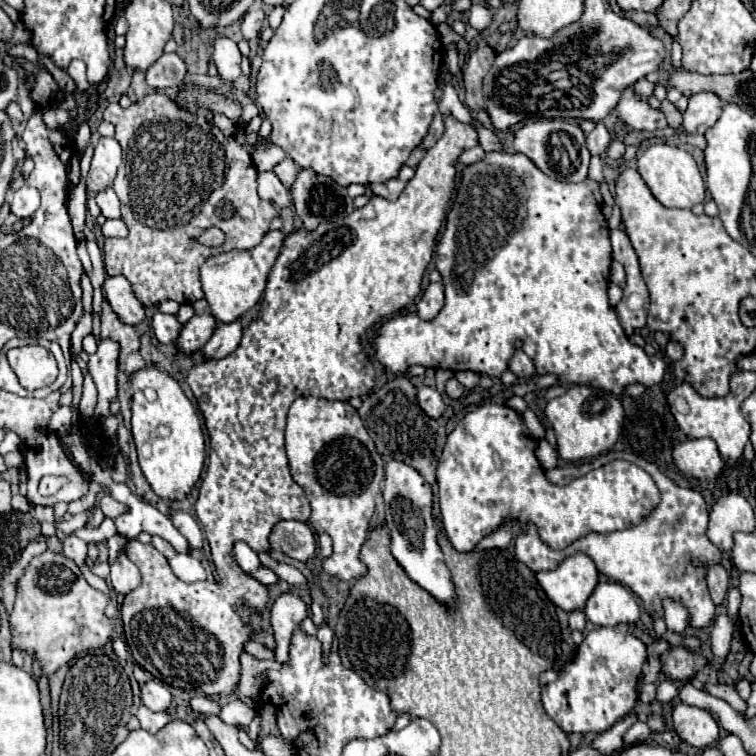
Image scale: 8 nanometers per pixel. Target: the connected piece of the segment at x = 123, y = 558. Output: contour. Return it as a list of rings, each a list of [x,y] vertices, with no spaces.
[[[120,552],[118,560],[110,566],[110,582],[118,596],[126,596],[142,584],[140,570],[128,560],[126,552]]]

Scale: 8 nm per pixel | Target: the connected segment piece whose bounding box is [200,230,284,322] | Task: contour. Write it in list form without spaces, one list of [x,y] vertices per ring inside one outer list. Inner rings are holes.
[[[270,230],[262,238],[262,242],[258,246],[254,246],[252,250],[222,252],[222,254],[210,256],[202,264],[200,280],[202,280],[204,298],[208,300],[210,312],[216,316],[218,322],[234,322],[258,304],[258,300],[266,288],[268,272],[272,270],[278,254],[282,250],[282,242],[284,242],[284,234],[280,230]]]

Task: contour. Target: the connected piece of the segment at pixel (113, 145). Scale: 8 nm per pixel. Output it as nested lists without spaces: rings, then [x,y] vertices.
[[[100,138],[100,142],[94,148],[86,190],[98,192],[110,186],[120,164],[122,164],[122,150],[116,138]]]

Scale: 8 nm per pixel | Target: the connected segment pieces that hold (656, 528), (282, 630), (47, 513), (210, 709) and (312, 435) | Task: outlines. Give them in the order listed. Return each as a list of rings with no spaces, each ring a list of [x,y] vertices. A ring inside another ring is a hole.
[[[608,452],[602,454],[596,460],[584,462],[584,464],[568,464],[568,466],[556,466],[546,472],[548,480],[556,486],[564,486],[570,480],[576,480],[584,474],[588,474],[592,468],[600,468],[612,460],[630,460],[638,464],[642,470],[646,470],[652,480],[656,482],[660,490],[660,504],[656,510],[648,514],[638,526],[618,530],[612,534],[588,534],[586,538],[580,538],[578,542],[572,542],[566,550],[550,550],[544,546],[544,542],[538,538],[534,526],[528,526],[524,534],[516,538],[516,558],[526,564],[534,574],[542,570],[554,570],[558,568],[566,556],[574,556],[578,552],[590,556],[598,568],[600,574],[604,574],[610,582],[618,582],[626,588],[630,588],[642,602],[648,612],[648,616],[664,616],[664,600],[676,600],[688,610],[688,624],[694,630],[706,628],[712,618],[716,616],[716,604],[710,598],[708,586],[706,586],[706,574],[708,568],[722,562],[722,552],[708,540],[706,526],[708,526],[708,506],[700,492],[688,490],[674,484],[664,472],[658,470],[654,462],[648,462],[640,456],[634,456],[630,452]]]
[[[282,594],[272,606],[272,630],[276,638],[276,660],[290,662],[290,642],[296,630],[302,628],[302,620],[308,616],[308,604],[296,594]]]
[[[30,506],[30,514],[38,522],[54,522],[54,514],[52,514],[50,506]]]
[[[194,696],[192,698],[192,702],[190,702],[190,706],[192,706],[192,710],[196,712],[196,714],[200,714],[200,716],[218,716],[220,714],[220,706],[218,706],[218,702],[214,702],[214,700],[210,700],[210,698],[206,698],[206,696]]]
[[[314,396],[298,398],[288,412],[286,452],[290,460],[292,478],[304,488],[312,506],[312,516],[308,520],[310,526],[316,532],[326,532],[334,544],[332,556],[322,562],[324,570],[340,580],[360,578],[366,572],[366,566],[362,566],[362,562],[358,560],[358,552],[370,530],[368,524],[376,508],[376,494],[380,492],[380,484],[384,480],[384,462],[376,452],[374,442],[368,436],[358,412],[348,402],[332,402]]]

